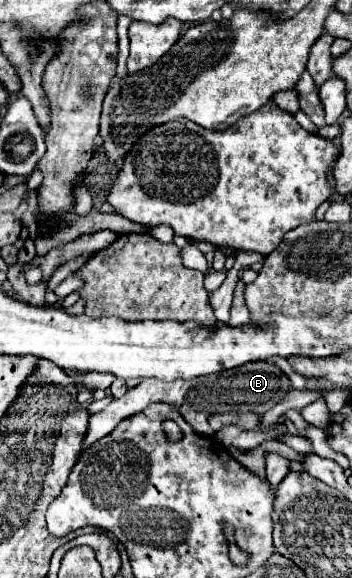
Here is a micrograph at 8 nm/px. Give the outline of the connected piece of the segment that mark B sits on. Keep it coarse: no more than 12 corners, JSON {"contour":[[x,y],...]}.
{"contour":[[274,363],[196,379],[144,379],[90,415],[84,447],[150,403],[198,435],[226,411],[266,413],[290,389]]}

